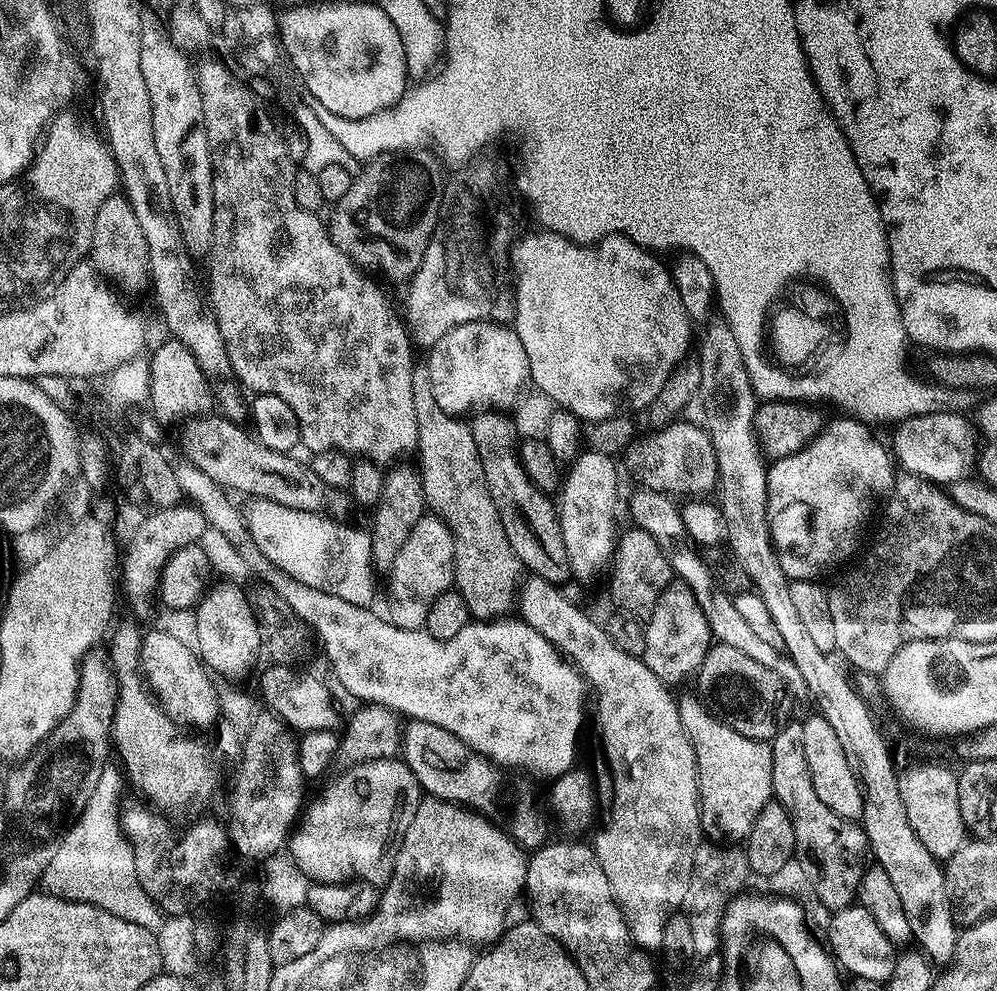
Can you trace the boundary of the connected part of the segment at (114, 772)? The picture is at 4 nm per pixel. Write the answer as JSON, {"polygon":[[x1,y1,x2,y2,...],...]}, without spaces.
{"polygon":[[112,762,105,764,102,778,98,778,98,786,94,786,94,794,90,794,90,802,86,802,86,806,73,819,76,821,72,829,59,837,54,858,50,858,50,866,46,866,44,871,42,888,45,893,62,900,97,904,118,918,126,918,126,922,144,927,145,924,152,924,152,920,162,913,146,890,142,890,134,866,132,845,122,835,122,803,116,797,120,780,122,784,121,769]]}

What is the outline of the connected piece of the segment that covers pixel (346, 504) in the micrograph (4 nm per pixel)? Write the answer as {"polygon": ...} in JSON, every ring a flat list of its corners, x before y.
{"polygon":[[212,415,191,417,183,425,185,428,180,432,180,448,184,451,183,459,187,463,200,468,202,474,214,478,214,482,226,490,245,492,248,498,263,498,278,502,278,506,290,506,299,512,318,512,329,518,344,518,354,508,347,491,326,486,305,461,303,464,295,460,295,455,286,452,271,452,260,444,255,435,248,433,247,436,224,417]]}

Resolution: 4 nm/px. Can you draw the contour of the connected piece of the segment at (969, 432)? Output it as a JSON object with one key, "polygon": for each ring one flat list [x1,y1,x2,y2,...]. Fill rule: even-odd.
{"polygon":[[935,412,912,416,899,421,892,432,890,452,909,476,931,480,937,486,948,486,953,480,963,480,973,471,978,460,978,432,973,421,960,412]]}

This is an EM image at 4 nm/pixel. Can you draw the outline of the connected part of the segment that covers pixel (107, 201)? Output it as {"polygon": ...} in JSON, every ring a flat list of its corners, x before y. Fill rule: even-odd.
{"polygon":[[123,194,106,197,98,210,98,218,94,222,92,231,91,260,93,264,91,267,101,277,109,276,110,279,117,280,132,292,138,291,143,284,147,283,148,247,141,241,138,218,134,218,134,210]]}

